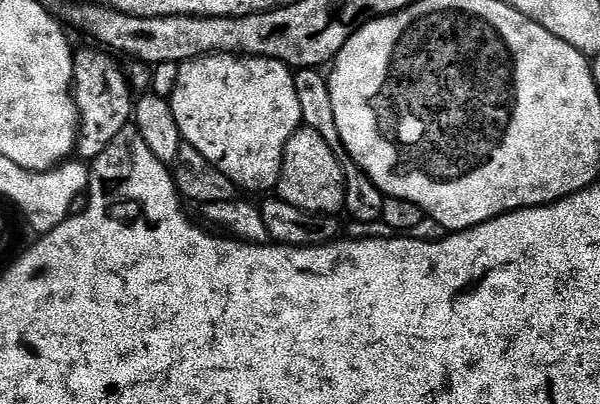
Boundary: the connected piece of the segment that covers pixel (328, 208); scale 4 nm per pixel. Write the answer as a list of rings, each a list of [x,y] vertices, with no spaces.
[[[300,128],[288,140],[282,157],[282,171],[276,187],[277,197],[284,199],[292,208],[300,208],[309,214],[338,216],[346,205],[346,181],[344,172],[328,148],[328,140],[320,132]]]

